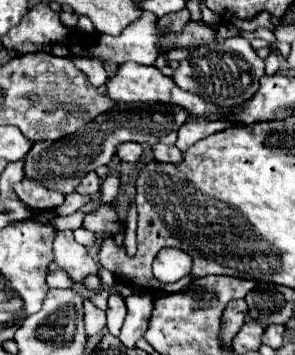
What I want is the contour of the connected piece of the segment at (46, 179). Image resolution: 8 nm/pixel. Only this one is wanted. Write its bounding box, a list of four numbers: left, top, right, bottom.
[25,103,189,195]

